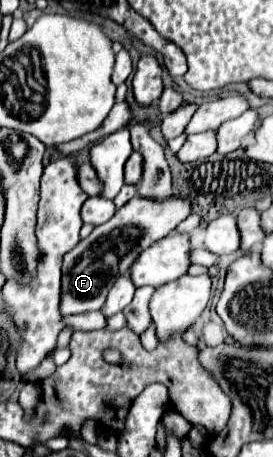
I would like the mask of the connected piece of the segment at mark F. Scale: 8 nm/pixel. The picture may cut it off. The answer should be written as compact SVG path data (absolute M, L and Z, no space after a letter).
M136 195L124 207L120 207L110 221L94 227L94 231L64 257L60 303L62 315L100 311L108 291L112 289L112 283L120 277L120 271L126 271L146 247L172 233L190 213L192 205L184 197L156 201Z

